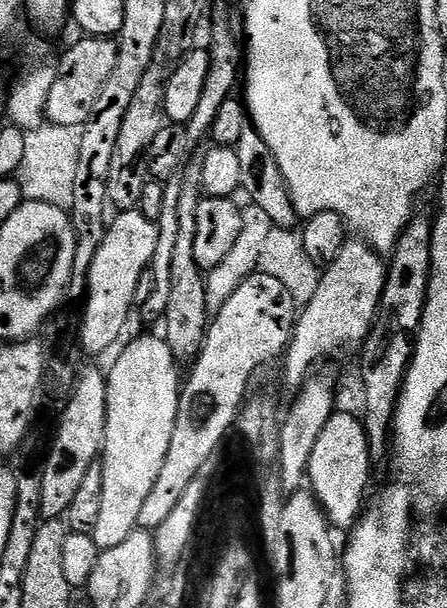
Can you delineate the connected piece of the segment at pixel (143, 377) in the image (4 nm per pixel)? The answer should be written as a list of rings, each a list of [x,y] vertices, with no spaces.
[[[162,335],[159,336],[139,336],[132,344],[124,343],[122,345],[123,353],[115,360],[115,365],[109,368],[107,372],[107,429],[105,430],[105,442],[101,453],[101,463],[103,466],[103,477],[105,478],[105,491],[101,496],[101,515],[97,518],[97,526],[93,526],[90,530],[90,536],[95,539],[97,546],[102,550],[104,548],[112,548],[113,546],[121,546],[121,542],[125,542],[125,538],[129,538],[129,534],[133,534],[139,528],[139,519],[141,518],[141,506],[145,506],[145,502],[149,498],[149,494],[153,490],[153,486],[157,486],[157,478],[161,478],[161,470],[165,466],[165,458],[169,454],[169,442],[173,442],[173,430],[177,422],[177,414],[179,413],[179,394],[181,391],[181,376],[179,380],[180,361],[175,359],[173,350],[167,345],[166,339]]]

